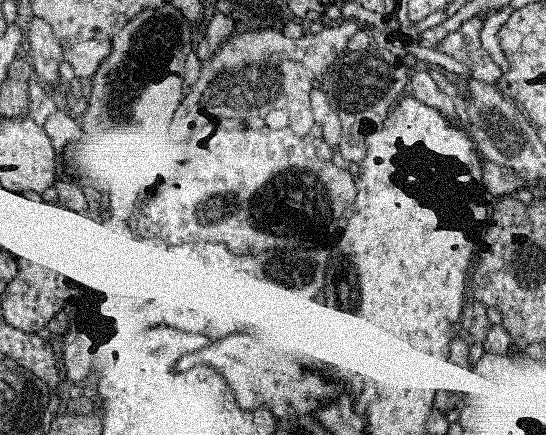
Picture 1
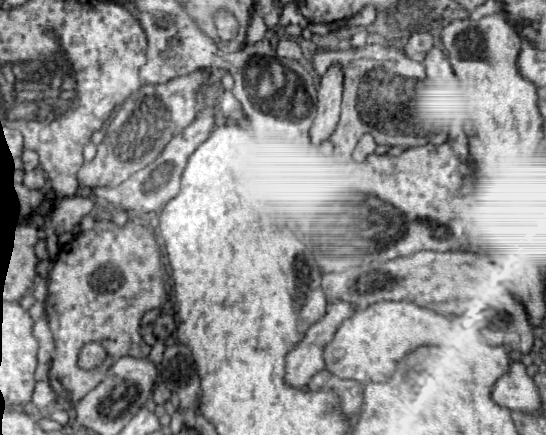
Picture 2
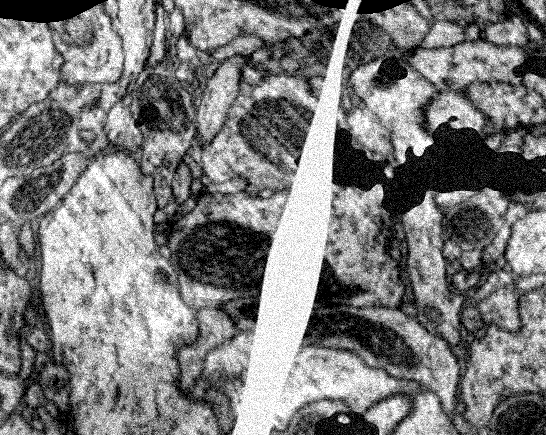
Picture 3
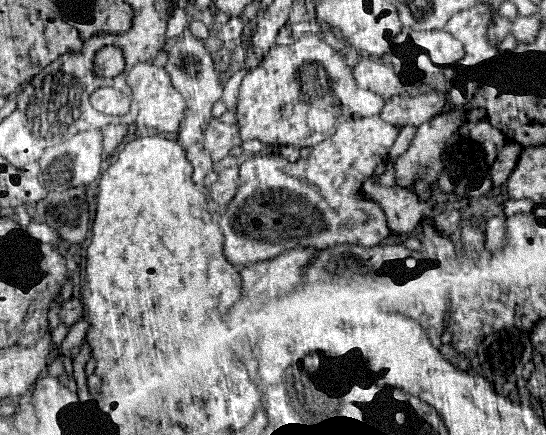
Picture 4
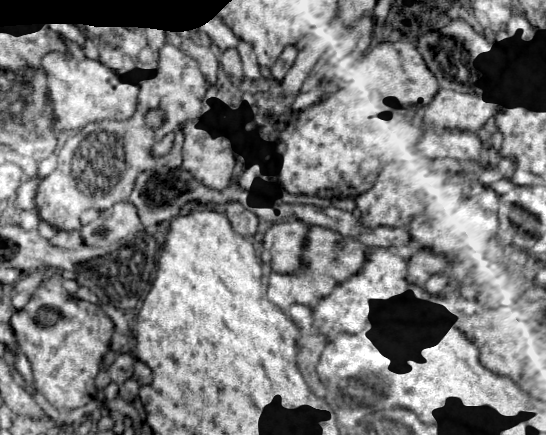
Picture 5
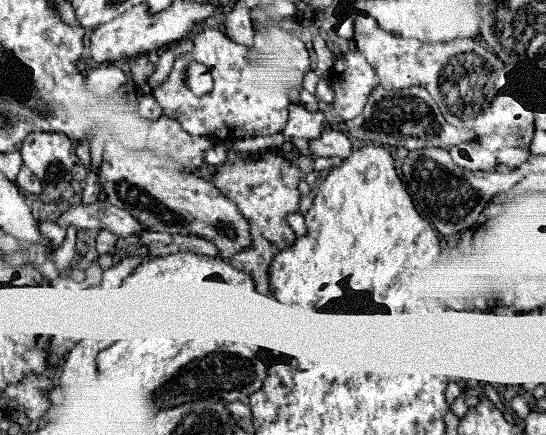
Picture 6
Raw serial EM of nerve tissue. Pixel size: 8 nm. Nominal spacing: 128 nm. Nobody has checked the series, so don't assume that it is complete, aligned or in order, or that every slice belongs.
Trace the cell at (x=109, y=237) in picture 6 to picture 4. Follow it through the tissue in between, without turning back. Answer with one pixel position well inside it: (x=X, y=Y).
(x=446, y=224)

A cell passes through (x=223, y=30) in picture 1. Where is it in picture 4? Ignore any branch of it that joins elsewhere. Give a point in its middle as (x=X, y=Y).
(x=368, y=75)

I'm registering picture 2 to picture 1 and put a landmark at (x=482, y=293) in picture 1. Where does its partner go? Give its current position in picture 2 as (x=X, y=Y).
(x=159, y=299)

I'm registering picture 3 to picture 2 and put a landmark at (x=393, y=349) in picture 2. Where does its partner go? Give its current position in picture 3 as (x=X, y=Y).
(x=293, y=392)

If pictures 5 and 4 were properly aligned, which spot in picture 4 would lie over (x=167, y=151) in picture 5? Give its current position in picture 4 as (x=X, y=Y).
(x=121, y=98)

